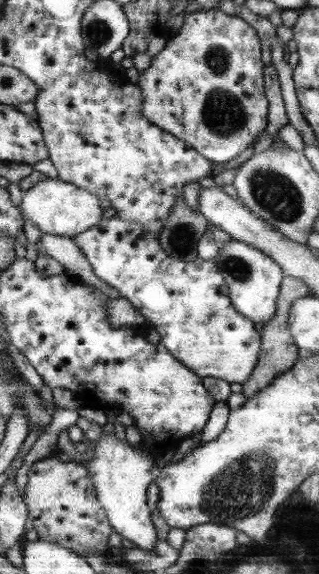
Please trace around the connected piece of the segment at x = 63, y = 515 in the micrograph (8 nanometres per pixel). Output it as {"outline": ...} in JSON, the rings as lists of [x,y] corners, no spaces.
{"outline":[[[59,452],[44,457],[34,462],[28,471],[28,480],[25,488],[24,503],[28,506],[28,518],[31,519],[33,528],[37,530],[38,539],[47,542],[59,543],[69,547],[71,551],[77,551],[83,558],[89,552],[96,552],[107,556],[107,540],[113,534],[113,528],[109,526],[110,519],[105,516],[106,509],[98,501],[98,493],[94,487],[94,479],[88,468],[75,466],[73,460],[57,460]]]}

